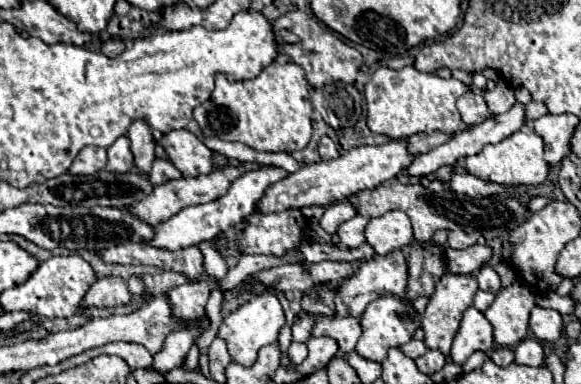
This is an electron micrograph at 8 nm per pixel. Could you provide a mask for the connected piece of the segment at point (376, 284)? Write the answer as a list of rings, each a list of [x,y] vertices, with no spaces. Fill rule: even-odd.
[[[395,250],[387,256],[375,256],[353,278],[343,280],[333,290],[337,316],[359,318],[371,300],[375,300],[379,296],[403,296],[405,284],[407,284],[407,260],[405,260],[405,254],[401,250]]]

